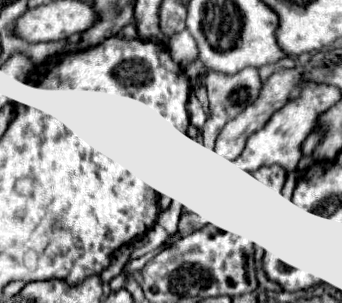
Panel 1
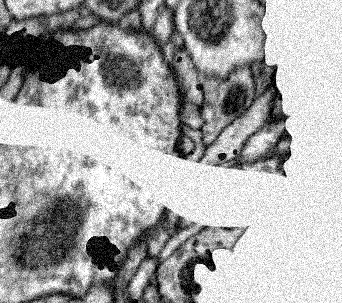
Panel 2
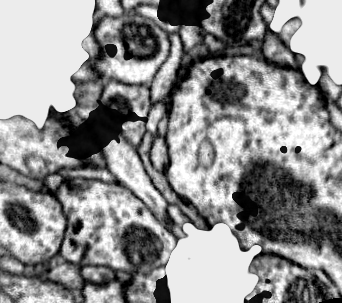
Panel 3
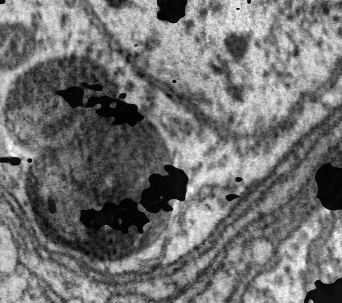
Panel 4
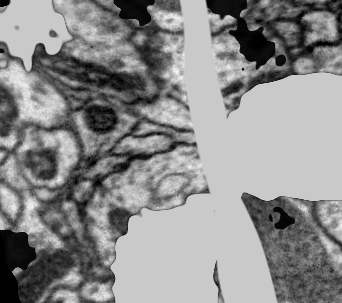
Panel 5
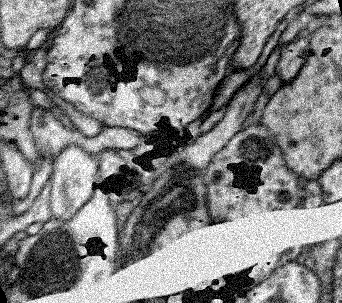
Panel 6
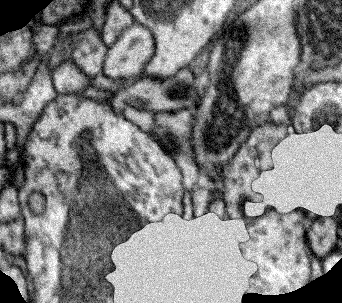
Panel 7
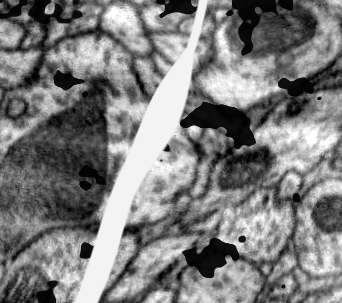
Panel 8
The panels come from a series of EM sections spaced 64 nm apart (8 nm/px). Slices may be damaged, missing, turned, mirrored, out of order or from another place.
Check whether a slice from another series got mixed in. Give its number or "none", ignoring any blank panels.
4

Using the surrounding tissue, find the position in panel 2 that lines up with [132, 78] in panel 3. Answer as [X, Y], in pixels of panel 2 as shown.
[216, 62]

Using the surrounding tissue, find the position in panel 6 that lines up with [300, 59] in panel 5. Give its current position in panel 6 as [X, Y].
[304, 160]

